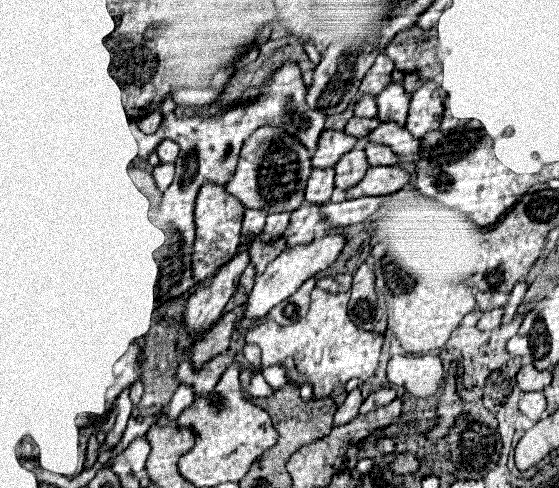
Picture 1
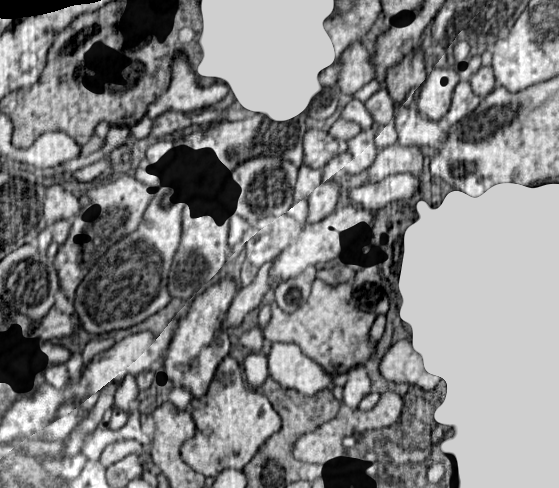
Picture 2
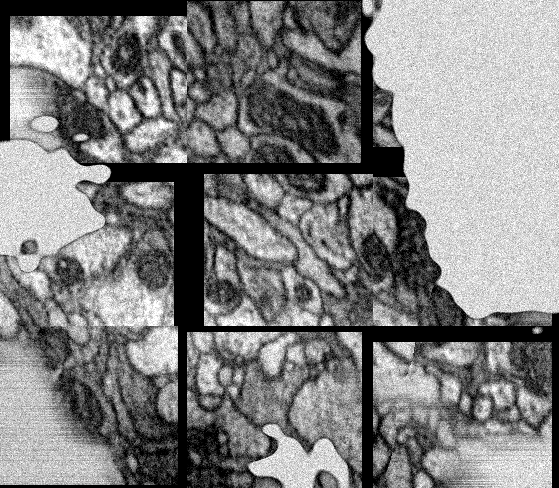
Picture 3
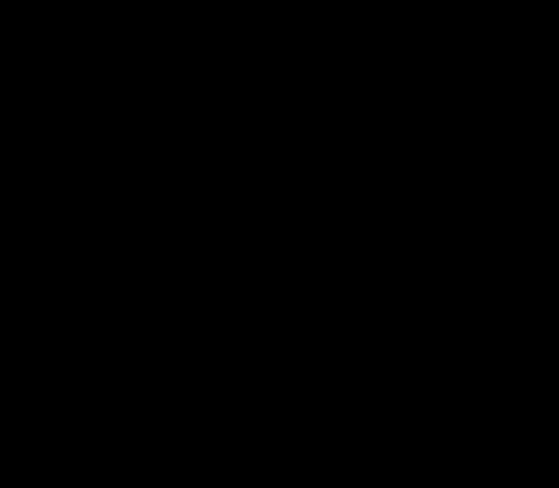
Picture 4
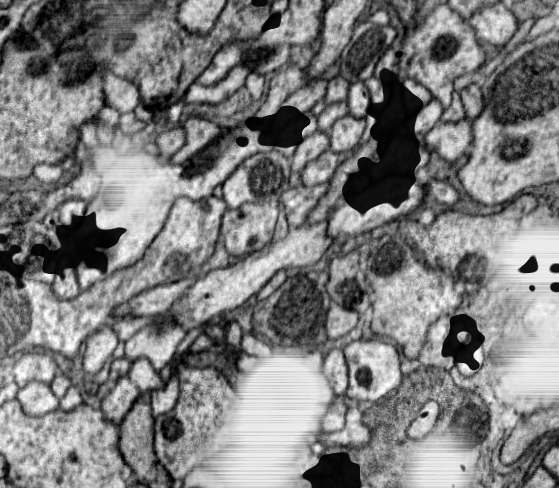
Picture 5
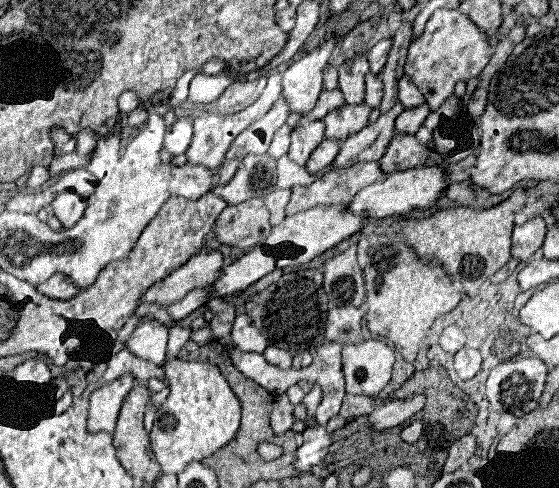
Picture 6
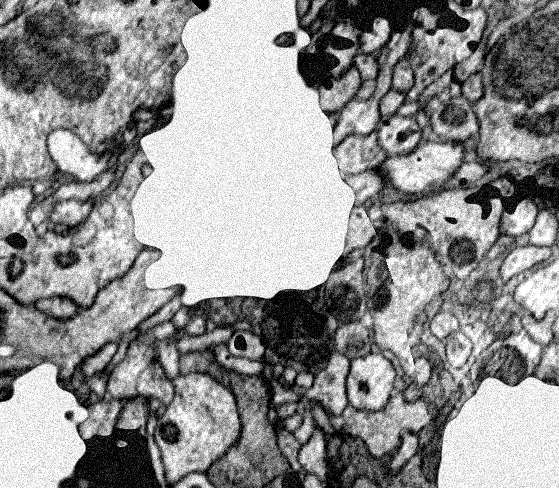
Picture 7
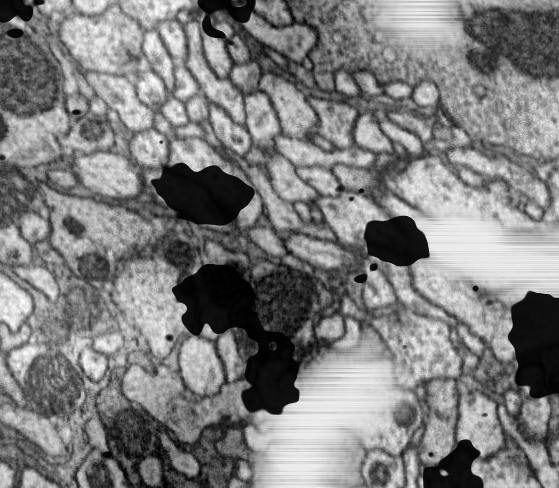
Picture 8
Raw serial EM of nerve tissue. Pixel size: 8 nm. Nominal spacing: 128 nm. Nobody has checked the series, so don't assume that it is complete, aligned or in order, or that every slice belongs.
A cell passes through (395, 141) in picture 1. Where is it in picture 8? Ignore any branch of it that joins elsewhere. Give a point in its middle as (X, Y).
(87, 134)

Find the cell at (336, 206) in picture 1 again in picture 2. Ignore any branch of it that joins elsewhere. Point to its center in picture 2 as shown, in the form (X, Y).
(391, 190)

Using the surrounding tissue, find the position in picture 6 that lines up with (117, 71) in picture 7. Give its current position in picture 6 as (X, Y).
(110, 56)

